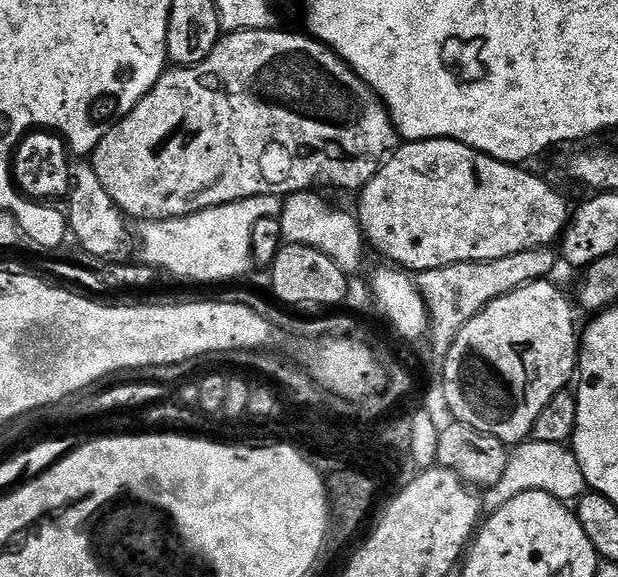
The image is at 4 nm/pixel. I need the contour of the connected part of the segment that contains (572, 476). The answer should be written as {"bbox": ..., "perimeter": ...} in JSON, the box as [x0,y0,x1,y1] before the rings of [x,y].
{"bbox":[481,440,588,516],"perimeter":[[[527,440],[520,443],[511,453],[507,469],[499,478],[499,482],[488,487],[481,495],[481,513],[488,516],[494,514],[507,504],[508,500],[521,495],[525,491],[545,491],[564,502],[573,502],[586,493],[588,486],[578,458],[570,447],[564,443],[550,444],[542,441]]]}

